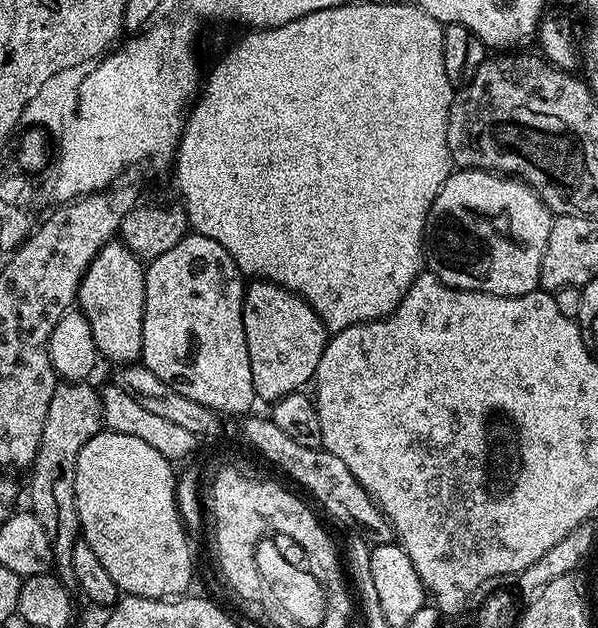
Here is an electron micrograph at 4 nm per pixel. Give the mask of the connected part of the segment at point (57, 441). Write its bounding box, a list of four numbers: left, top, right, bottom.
[29,382,104,584]

